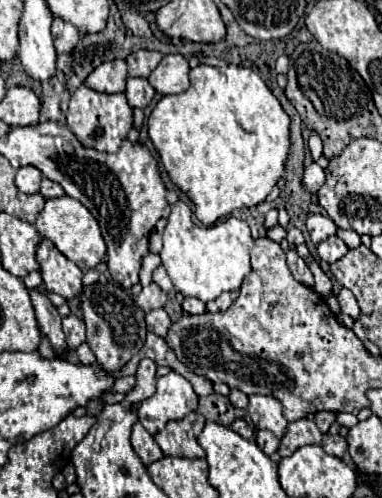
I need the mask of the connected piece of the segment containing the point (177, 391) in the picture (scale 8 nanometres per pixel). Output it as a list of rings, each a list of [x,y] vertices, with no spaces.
[[[171,371],[157,379],[157,391],[151,399],[145,399],[137,407],[141,425],[151,433],[159,433],[171,419],[183,419],[187,413],[197,409],[197,395],[191,383]]]

